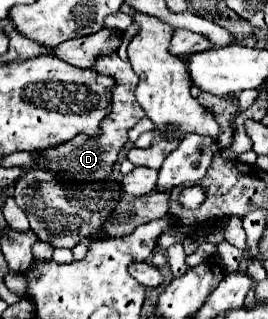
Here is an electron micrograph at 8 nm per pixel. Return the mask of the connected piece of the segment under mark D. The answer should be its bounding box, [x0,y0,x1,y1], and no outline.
[38,55,144,181]

